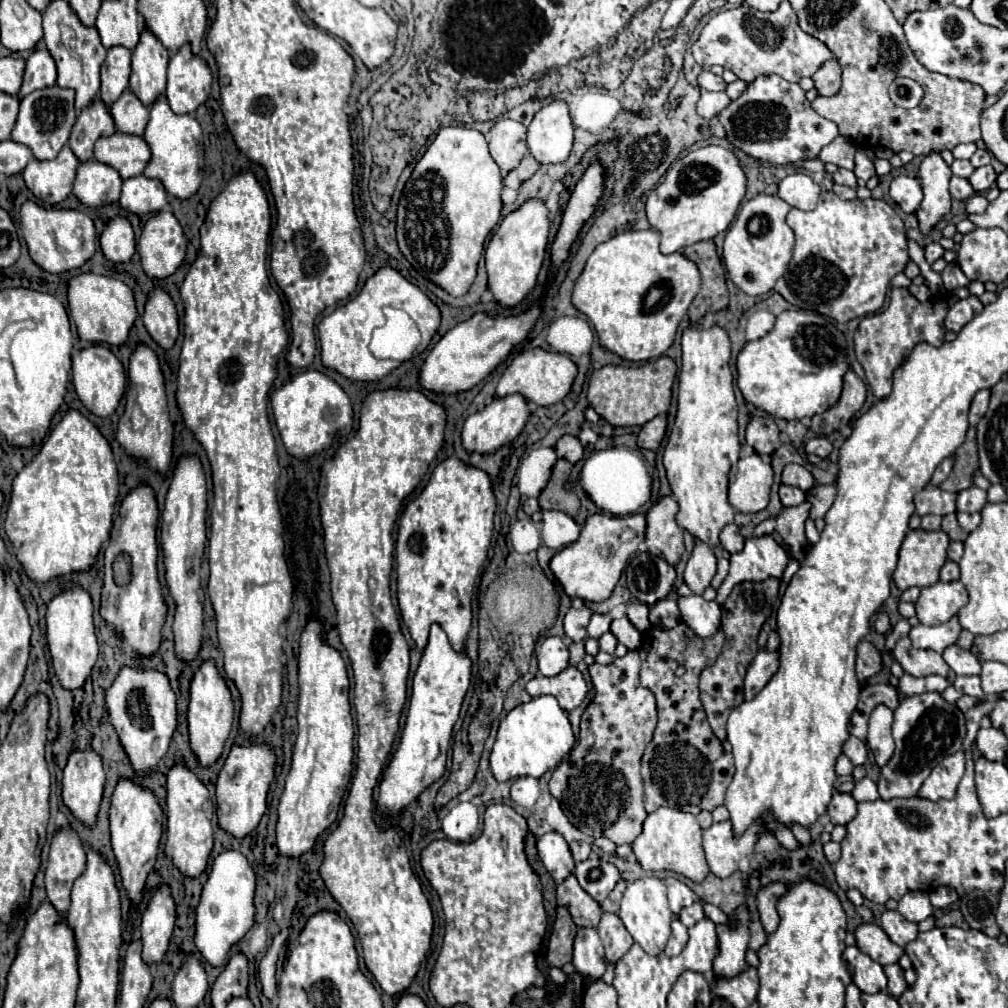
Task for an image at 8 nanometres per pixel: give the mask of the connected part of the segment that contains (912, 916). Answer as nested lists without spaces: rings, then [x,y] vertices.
[[[909,892],[899,900],[897,912],[911,922],[921,922],[933,914],[933,906],[929,902],[927,892]]]

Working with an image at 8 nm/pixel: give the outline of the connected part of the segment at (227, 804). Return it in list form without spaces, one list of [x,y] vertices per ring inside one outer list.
[[[233,746],[217,778],[217,820],[219,828],[235,838],[245,838],[257,828],[267,810],[267,792],[273,780],[275,756],[267,746]]]

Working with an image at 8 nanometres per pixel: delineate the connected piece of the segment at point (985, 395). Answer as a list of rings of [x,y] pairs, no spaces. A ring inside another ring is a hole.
[[[985,388],[985,390],[979,390],[977,394],[975,394],[975,398],[973,398],[973,402],[971,402],[971,412],[969,412],[969,424],[971,426],[975,426],[979,420],[981,420],[981,416],[987,412],[987,406],[989,406],[989,390]]]

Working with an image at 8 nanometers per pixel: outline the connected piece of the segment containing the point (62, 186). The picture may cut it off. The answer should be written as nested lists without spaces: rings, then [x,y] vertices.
[[[63,146],[55,160],[29,162],[23,170],[23,180],[41,204],[55,206],[63,202],[71,192],[77,166],[79,160],[73,156],[71,148]]]

